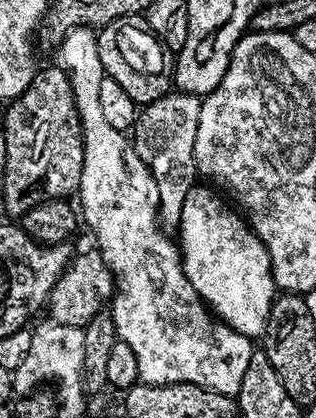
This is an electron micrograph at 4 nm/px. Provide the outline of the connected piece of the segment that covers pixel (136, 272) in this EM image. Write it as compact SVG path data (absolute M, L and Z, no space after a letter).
M75 26L68 34L58 39L57 46L59 51L56 52L54 61L66 72L69 84L72 86L72 94L75 97L75 109L79 113L79 126L83 129L84 140L84 163L81 167L80 184L77 191L78 205L81 207L81 218L87 221L87 226L91 230L95 230L95 242L97 245L97 253L103 257L105 264L115 275L115 293L109 303L109 311L113 318L113 324L116 325L116 336L118 341L129 344L129 348L133 348L133 356L137 356L137 368L139 369L139 382L149 386L168 386L169 384L177 384L178 382L188 382L189 384L197 384L204 386L206 390L216 390L218 394L238 395L241 388L241 380L245 376L245 368L249 368L249 360L253 353L252 339L245 337L244 334L238 334L232 326L216 320L212 311L206 302L200 298L199 293L193 288L193 284L189 284L189 280L183 271L183 260L181 251L174 241L171 242L165 235L159 231L159 218L161 222L161 211L159 205L158 186L155 178L151 174L150 168L137 156L137 152L132 146L132 139L126 133L117 128L112 128L105 121L105 116L101 109L101 80L104 78L103 65L101 64L101 54L97 52L97 34L90 26Z

